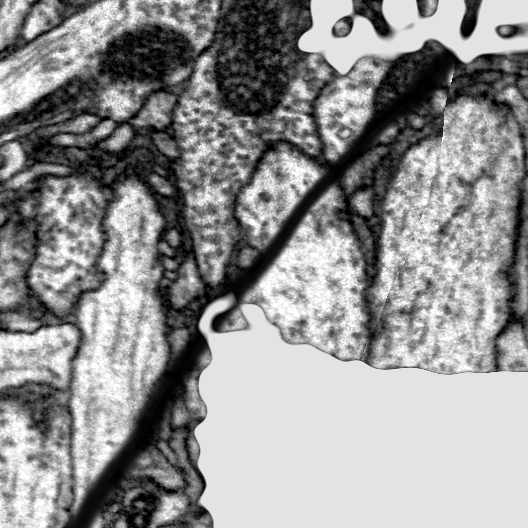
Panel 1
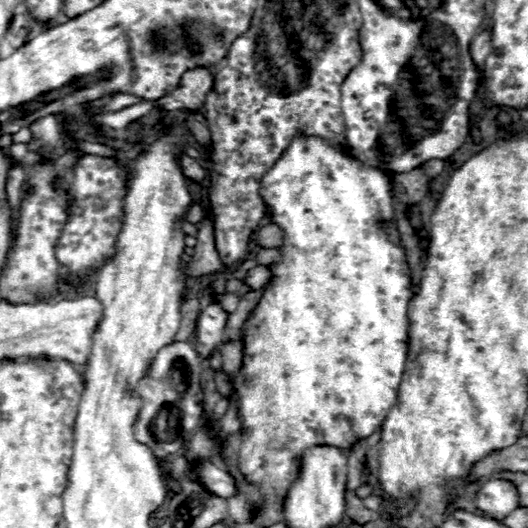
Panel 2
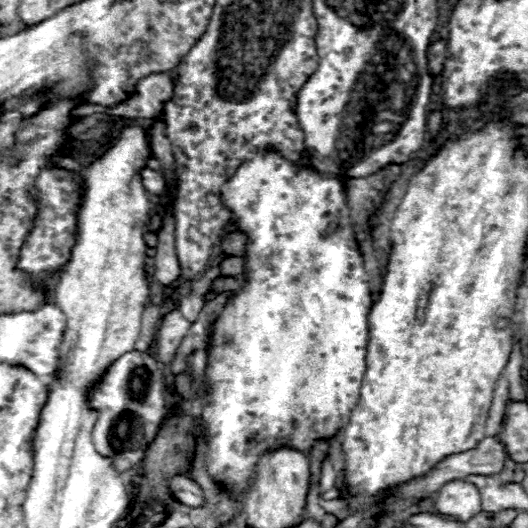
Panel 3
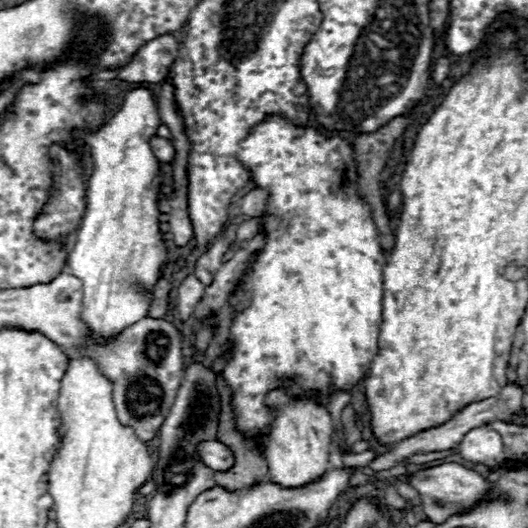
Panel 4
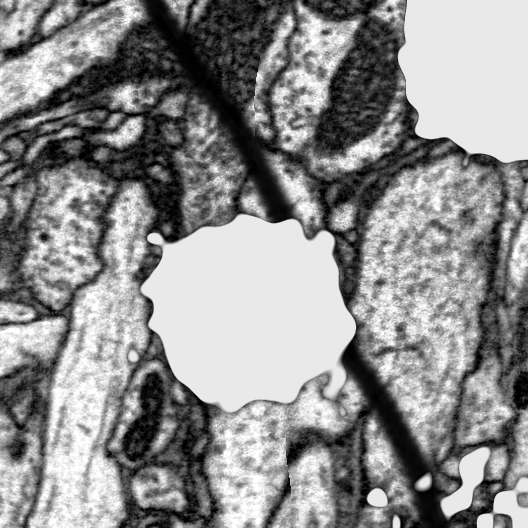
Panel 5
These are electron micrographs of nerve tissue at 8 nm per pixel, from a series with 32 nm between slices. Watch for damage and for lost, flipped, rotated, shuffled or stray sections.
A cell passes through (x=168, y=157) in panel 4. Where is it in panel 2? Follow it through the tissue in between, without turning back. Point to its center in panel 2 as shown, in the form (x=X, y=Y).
(x=193, y=170)

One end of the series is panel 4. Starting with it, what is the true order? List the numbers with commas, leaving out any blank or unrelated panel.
4, 3, 2, 1, 5

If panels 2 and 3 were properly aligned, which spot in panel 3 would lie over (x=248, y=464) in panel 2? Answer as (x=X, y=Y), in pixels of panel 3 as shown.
(x=209, y=472)

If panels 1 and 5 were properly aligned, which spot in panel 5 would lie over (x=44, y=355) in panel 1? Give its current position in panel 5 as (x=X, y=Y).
(x=34, y=345)

